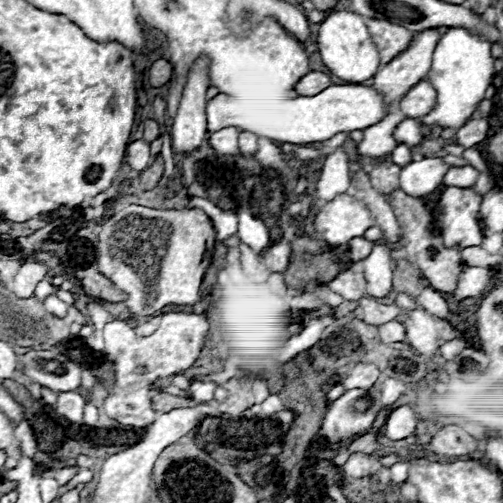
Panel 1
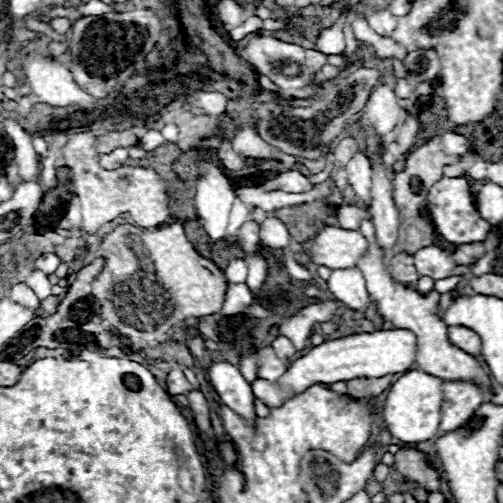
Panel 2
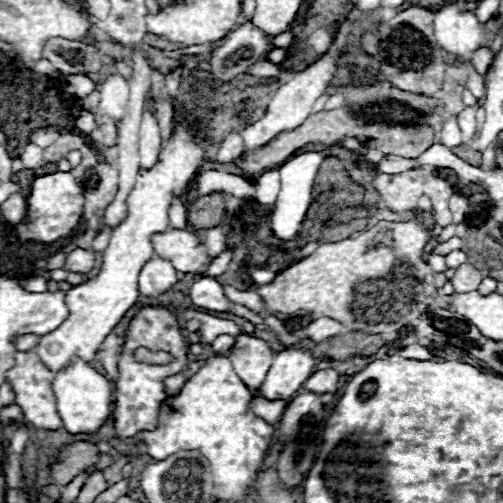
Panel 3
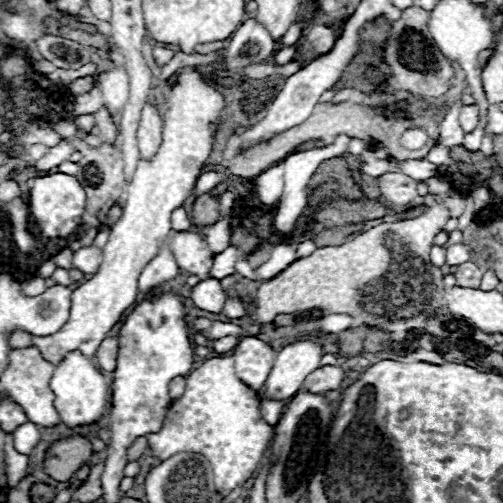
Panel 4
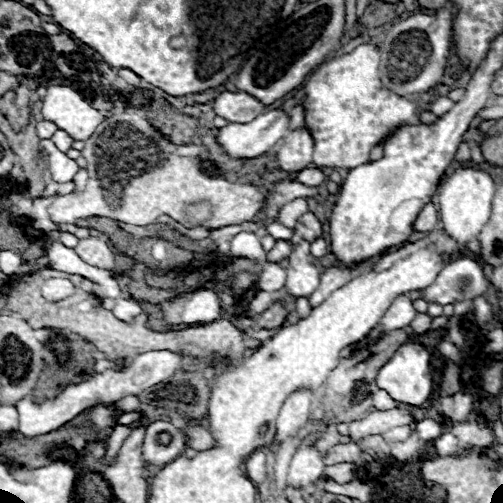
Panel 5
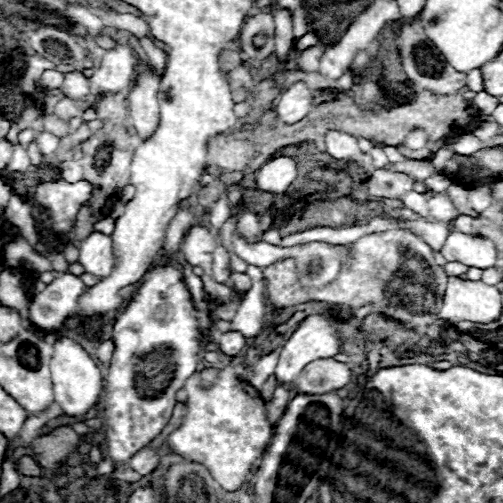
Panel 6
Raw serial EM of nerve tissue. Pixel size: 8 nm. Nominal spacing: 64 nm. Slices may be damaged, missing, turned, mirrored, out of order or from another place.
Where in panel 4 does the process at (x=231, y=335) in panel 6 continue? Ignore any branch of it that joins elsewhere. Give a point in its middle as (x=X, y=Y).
(x=225, y=344)

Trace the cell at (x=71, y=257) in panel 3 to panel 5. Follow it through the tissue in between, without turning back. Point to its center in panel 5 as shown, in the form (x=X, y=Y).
(x=401, y=312)

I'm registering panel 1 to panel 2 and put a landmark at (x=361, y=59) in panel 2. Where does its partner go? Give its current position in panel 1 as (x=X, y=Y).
(x=422, y=393)

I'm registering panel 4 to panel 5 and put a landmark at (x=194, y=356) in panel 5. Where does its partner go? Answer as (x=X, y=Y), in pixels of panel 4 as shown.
(x=261, y=132)

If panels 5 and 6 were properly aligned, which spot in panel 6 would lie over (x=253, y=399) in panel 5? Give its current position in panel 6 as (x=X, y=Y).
(x=189, y=118)

